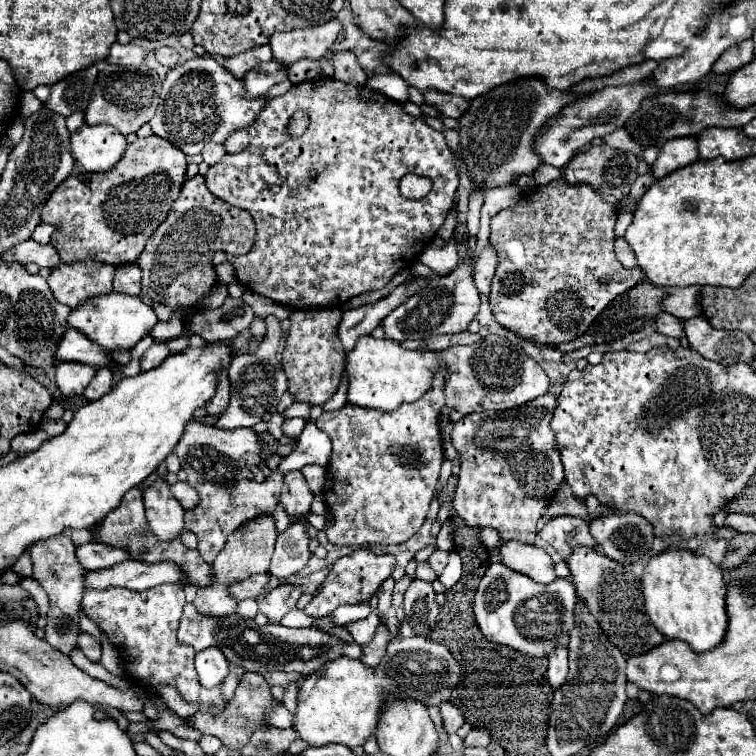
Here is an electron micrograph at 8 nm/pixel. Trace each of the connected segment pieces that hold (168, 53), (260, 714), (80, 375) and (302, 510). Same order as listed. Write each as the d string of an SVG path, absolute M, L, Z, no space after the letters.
M167 46L156 49L154 55L156 55L156 59L158 59L162 65L168 65L168 67L176 67L176 63L178 63L178 59L180 59L178 51Z
M244 673L240 683L238 683L238 689L234 693L234 699L226 705L226 711L234 711L234 715L232 717L222 717L222 715L210 717L204 711L200 711L192 717L192 727L198 729L202 735L216 735L218 739L222 739L224 747L240 751L250 741L252 733L260 725L266 725L264 723L264 711L272 705L272 701L274 701L274 697L270 695L270 687L264 681L264 677L260 673Z
M58 363L56 365L56 385L66 397L82 395L94 375L96 375L96 369L84 363Z
M290 471L284 477L284 487L282 487L282 505L290 517L302 517L310 511L310 503L314 499L314 493L310 491L302 471Z

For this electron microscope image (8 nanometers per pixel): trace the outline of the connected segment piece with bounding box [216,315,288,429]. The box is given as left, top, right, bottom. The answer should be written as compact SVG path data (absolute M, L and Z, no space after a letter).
M273 315L265 319L266 332L260 347L252 353L236 355L226 369L230 379L230 407L222 413L216 427L222 429L236 429L236 427L252 427L260 421L270 421L270 417L276 413L278 401L282 393L286 391L286 375L282 371L282 365L278 361L279 341L282 334L280 321Z

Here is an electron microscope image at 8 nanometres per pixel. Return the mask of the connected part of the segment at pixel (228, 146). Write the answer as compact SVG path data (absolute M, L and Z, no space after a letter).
M238 129L230 133L230 137L224 141L224 149L228 153L240 153L248 145L248 129Z

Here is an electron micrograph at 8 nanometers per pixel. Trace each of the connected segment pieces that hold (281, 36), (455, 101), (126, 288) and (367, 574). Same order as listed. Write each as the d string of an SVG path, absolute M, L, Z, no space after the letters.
M330 19L328 23L314 27L274 33L270 37L270 49L274 61L282 63L284 67L290 67L300 59L320 59L336 41L338 31L340 21Z
M426 91L424 97L426 97L428 105L436 107L440 113L444 113L446 117L454 117L454 119L460 119L470 105L470 101L466 101L458 95L446 95L446 93L438 93L438 91Z
M136 263L120 265L114 273L114 291L126 293L126 295L138 295L140 291L140 271Z
M358 549L346 557L340 557L330 575L326 577L324 585L318 589L318 593L312 597L312 601L304 607L304 613L310 617L326 617L340 605L356 605L356 603L368 603L370 597L378 591L382 581L392 575L396 565L394 555L374 555L372 551Z

